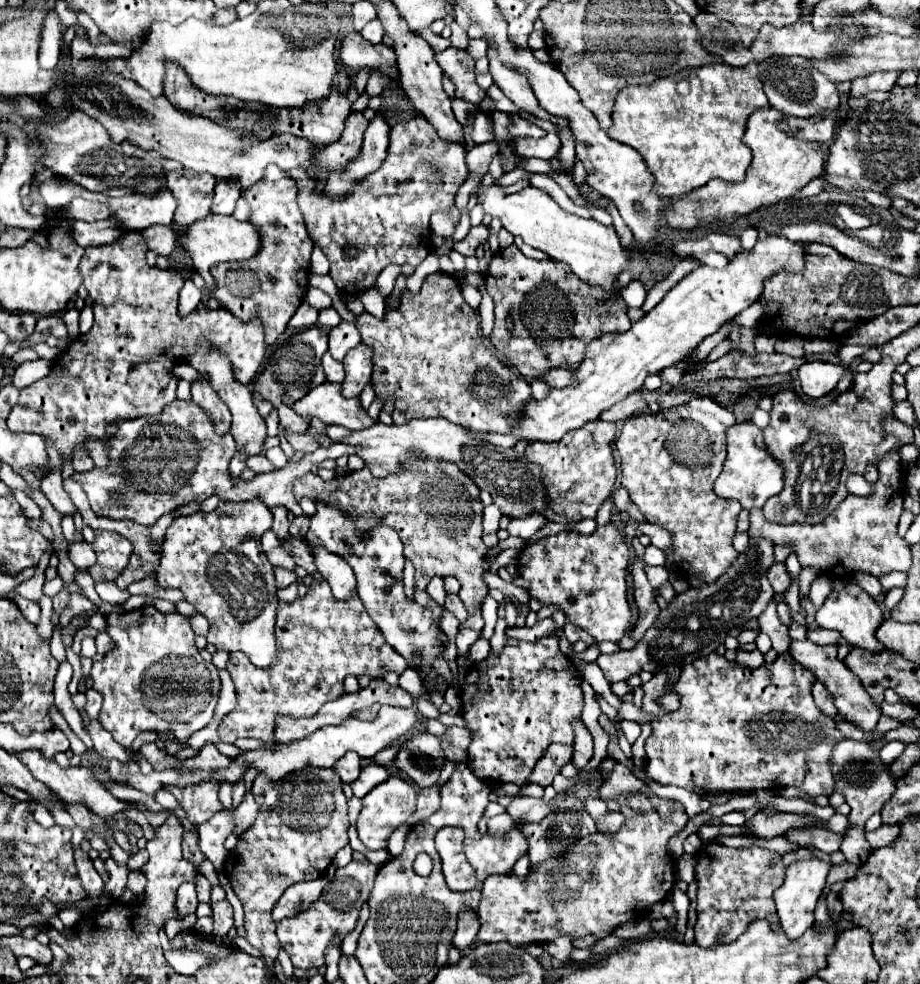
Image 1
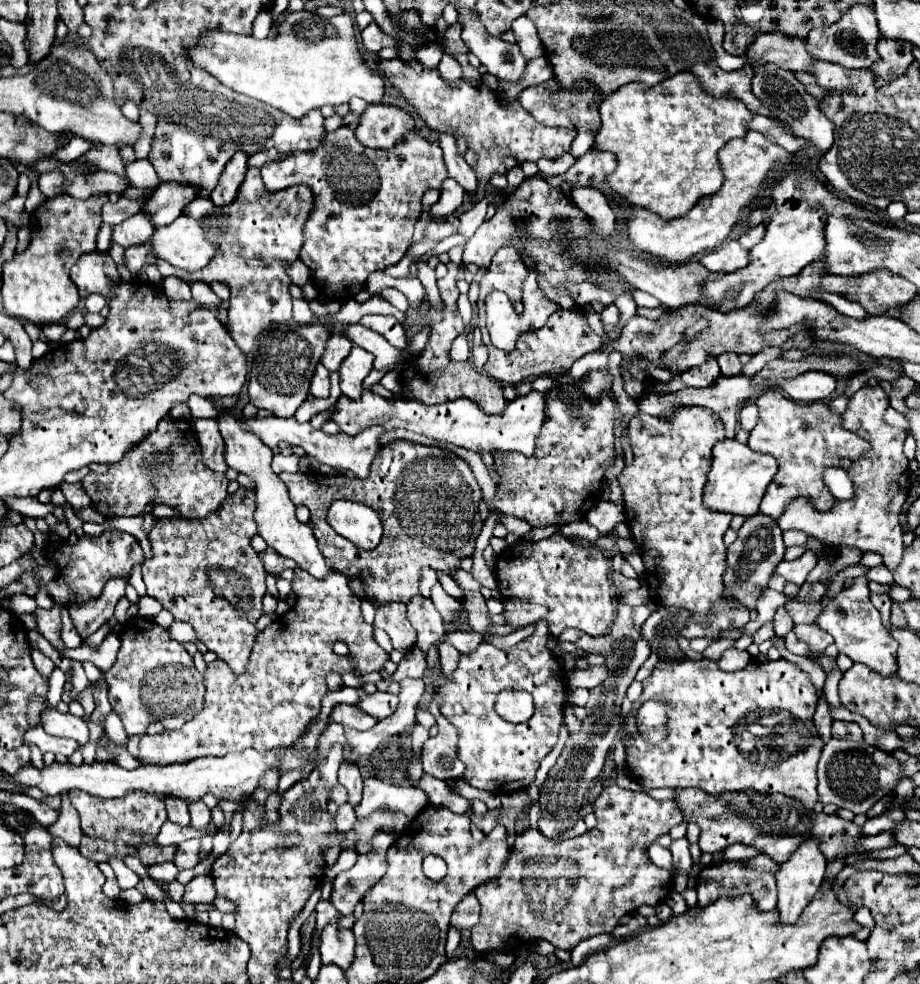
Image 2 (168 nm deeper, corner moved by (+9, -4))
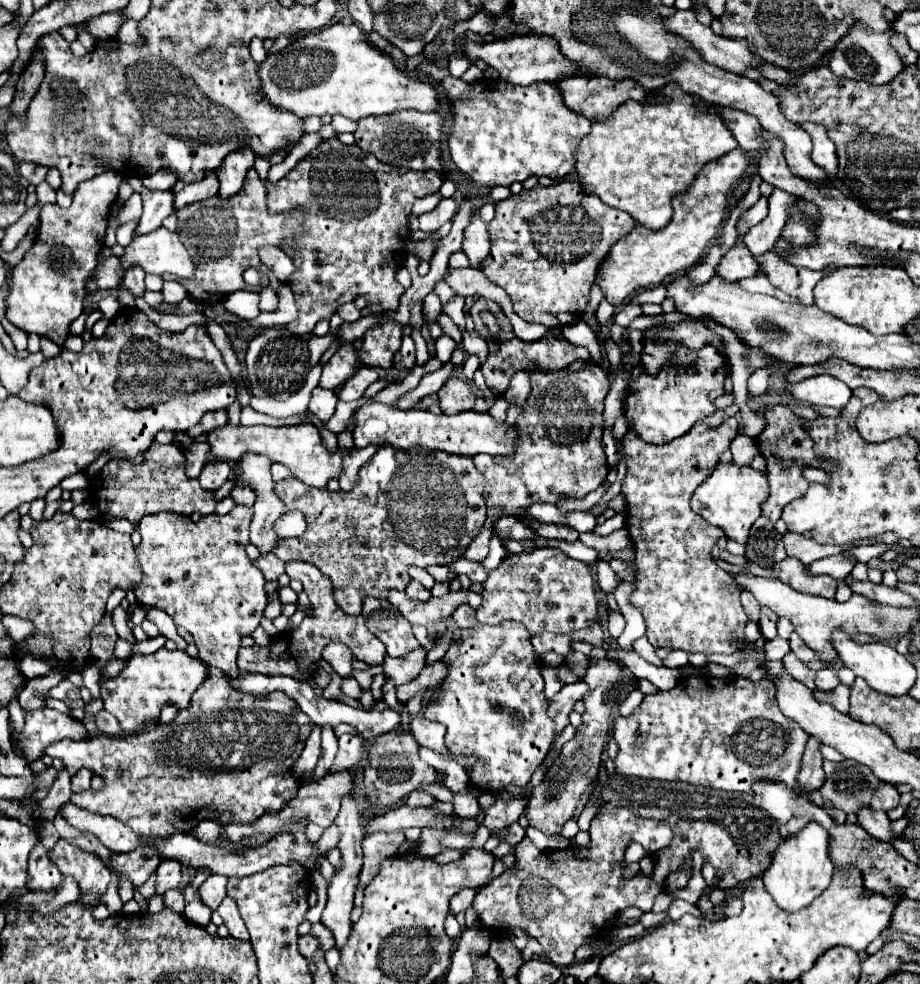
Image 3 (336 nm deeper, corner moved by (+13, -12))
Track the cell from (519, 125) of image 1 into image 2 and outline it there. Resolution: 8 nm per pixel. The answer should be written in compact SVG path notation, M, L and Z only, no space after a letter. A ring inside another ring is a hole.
M398 58L378 60L378 70L432 130L448 130L454 136L466 138L468 148L472 148L478 156L476 174L482 184L488 184L492 172L506 174L510 168L520 166L526 160L536 162L538 158L552 160L562 156L576 136L576 130L570 128L546 128L538 124L518 106L518 102L510 108L502 108L484 84L470 86L460 80L458 86L446 86L446 82L438 78L436 70L428 70L420 62L418 66L402 66Z

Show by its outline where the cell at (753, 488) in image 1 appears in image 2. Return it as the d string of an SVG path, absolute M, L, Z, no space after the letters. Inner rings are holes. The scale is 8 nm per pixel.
M736 438L720 440L712 448L712 468L708 472L708 482L704 486L704 502L712 510L740 514L740 516L754 516L758 514L760 500L772 482L774 474L778 470L776 460L772 454L754 452L748 448L748 444L738 442Z

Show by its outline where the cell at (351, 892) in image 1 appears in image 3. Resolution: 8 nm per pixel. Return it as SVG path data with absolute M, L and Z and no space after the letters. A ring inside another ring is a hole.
M394 830L394 832L374 832L366 834L362 840L362 850L364 850L364 866L360 872L360 884L368 886L370 878L378 872L378 866L384 858L396 854L398 846L404 842L404 832Z

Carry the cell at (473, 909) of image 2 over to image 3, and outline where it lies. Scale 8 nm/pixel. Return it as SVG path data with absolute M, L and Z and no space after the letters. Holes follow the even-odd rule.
M466 888L466 890L458 892L458 894L450 900L450 910L452 910L454 914L464 912L466 908L470 908L470 906L472 906L474 896L476 896L476 890L472 890L472 888Z

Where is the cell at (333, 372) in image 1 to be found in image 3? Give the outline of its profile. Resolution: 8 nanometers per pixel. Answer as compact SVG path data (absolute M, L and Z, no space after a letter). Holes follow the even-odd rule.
M314 388L308 410L320 418L322 422L328 422L332 418L332 414L336 412L336 404L338 404L338 396L332 390L322 390L322 388Z

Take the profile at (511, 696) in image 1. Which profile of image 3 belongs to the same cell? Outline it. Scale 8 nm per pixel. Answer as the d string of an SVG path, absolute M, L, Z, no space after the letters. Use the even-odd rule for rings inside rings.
M502 622L498 626L478 624L476 628L462 630L460 642L450 646L444 660L450 662L448 676L442 682L444 688L438 692L438 702L430 702L430 706L424 708L424 716L442 722L448 728L446 744L452 754L478 756L476 768L470 772L470 782L474 786L488 792L502 790L508 784L524 788L534 770L544 762L554 740L554 722L546 714L548 700L544 696L544 680L528 630L520 622ZM494 706L500 706L500 710L494 710ZM514 716L520 716L522 720L514 722Z

